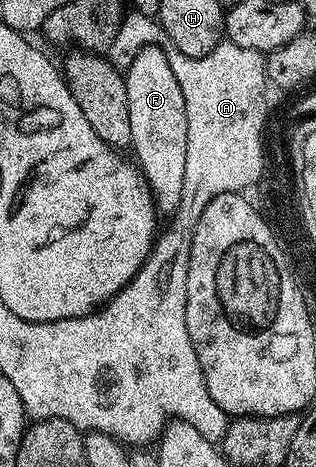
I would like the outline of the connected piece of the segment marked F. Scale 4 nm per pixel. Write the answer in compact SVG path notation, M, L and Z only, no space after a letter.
M162 45L147 46L135 54L135 58L125 68L127 95L129 96L130 149L135 150L134 161L143 171L143 178L155 199L155 208L160 215L170 216L181 204L181 188L185 184L185 144L187 143L187 117L185 98L181 96L181 86L173 68L169 68L167 50Z

